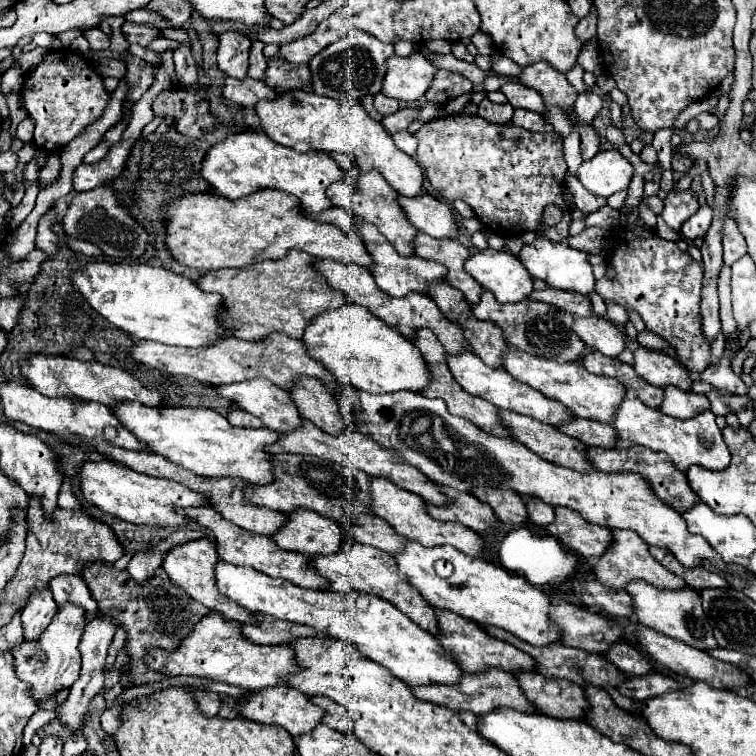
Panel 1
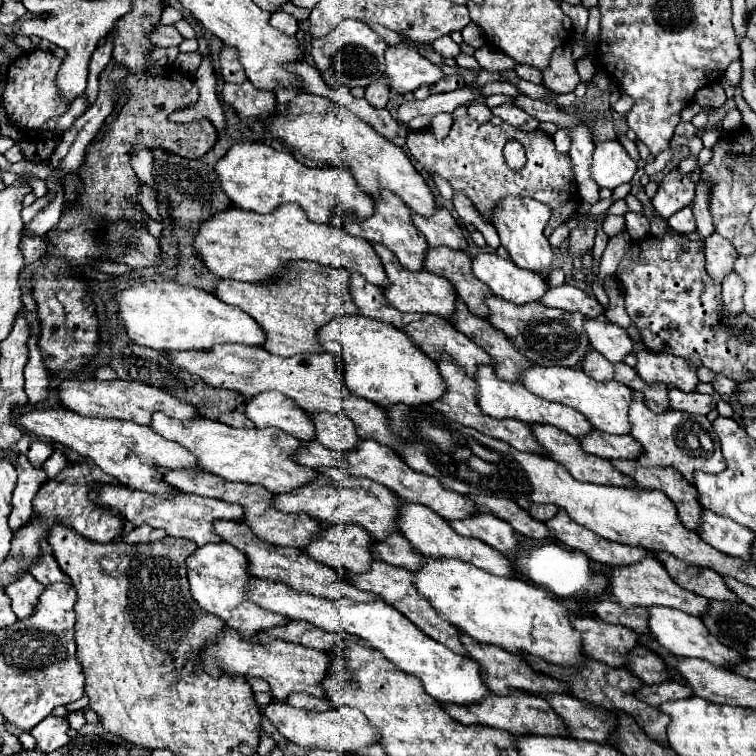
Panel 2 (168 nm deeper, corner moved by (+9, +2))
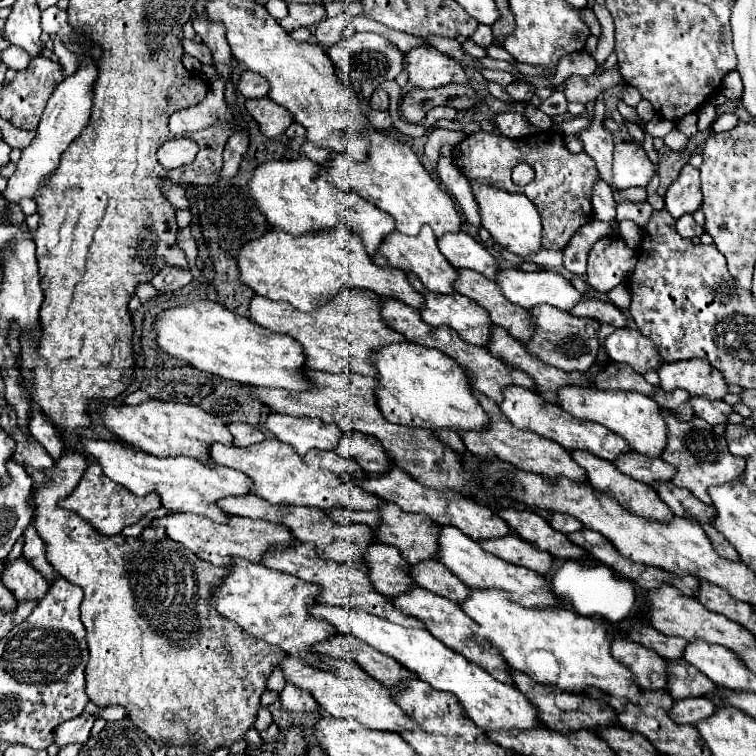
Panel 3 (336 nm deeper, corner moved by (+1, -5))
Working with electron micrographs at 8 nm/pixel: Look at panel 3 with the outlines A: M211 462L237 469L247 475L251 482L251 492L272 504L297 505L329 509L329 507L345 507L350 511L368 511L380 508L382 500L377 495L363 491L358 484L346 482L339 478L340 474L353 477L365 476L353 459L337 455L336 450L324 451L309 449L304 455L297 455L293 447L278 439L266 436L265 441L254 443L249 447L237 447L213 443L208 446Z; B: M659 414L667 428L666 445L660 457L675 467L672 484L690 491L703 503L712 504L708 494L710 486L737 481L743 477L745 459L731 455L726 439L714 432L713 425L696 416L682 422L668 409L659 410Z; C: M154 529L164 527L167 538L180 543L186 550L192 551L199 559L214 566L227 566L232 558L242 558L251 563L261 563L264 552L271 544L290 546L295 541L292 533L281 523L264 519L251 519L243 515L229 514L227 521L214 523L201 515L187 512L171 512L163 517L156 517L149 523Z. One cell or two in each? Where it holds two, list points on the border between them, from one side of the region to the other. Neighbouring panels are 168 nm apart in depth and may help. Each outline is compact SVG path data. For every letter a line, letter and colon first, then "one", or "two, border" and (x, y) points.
A: one
B: one
C: one

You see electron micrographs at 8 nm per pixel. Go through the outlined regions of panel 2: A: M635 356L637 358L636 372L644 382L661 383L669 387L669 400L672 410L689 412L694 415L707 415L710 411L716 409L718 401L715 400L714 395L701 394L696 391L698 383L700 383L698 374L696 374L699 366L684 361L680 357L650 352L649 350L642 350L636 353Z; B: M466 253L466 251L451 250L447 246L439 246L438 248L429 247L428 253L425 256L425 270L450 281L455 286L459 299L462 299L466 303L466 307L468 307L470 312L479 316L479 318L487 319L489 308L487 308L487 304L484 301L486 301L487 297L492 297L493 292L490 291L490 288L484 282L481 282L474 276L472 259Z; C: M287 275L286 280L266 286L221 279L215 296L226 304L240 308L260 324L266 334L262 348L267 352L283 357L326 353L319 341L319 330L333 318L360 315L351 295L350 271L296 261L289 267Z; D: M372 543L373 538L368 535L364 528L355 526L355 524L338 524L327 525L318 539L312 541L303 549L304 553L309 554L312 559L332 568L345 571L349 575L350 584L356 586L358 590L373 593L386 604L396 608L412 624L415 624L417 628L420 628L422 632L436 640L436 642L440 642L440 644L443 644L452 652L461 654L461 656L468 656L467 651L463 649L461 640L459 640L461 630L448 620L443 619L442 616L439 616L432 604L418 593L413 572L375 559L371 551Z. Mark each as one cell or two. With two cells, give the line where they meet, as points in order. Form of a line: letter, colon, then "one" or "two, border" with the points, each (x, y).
A: two, border (669, 387), (677, 387), (688, 392), (695, 391)
B: one
C: one
D: two, border (375, 559), (367, 571), (361, 573), (350, 572), (348, 574)

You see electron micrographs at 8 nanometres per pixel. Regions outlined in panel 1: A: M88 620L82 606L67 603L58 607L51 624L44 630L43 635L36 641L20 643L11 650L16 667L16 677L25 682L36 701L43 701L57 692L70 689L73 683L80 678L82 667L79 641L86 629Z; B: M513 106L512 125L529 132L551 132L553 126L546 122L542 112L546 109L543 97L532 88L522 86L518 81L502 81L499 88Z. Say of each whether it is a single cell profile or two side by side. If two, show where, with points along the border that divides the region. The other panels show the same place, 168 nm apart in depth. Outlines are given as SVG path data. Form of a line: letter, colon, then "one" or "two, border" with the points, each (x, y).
A: one
B: two, border (514, 109), (523, 107), (541, 113)

